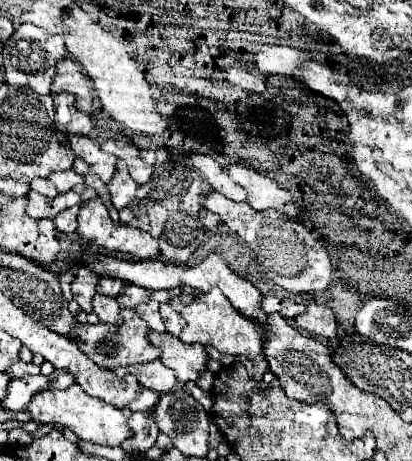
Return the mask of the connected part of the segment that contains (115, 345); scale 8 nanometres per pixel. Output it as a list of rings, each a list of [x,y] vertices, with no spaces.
[[[123,309],[121,311],[121,325],[107,325],[107,323],[97,323],[97,325],[73,325],[67,337],[77,343],[77,347],[99,367],[103,369],[115,369],[115,367],[125,367],[125,365],[135,365],[135,363],[147,363],[159,359],[161,349],[153,347],[147,341],[147,323],[133,311],[133,309]]]

